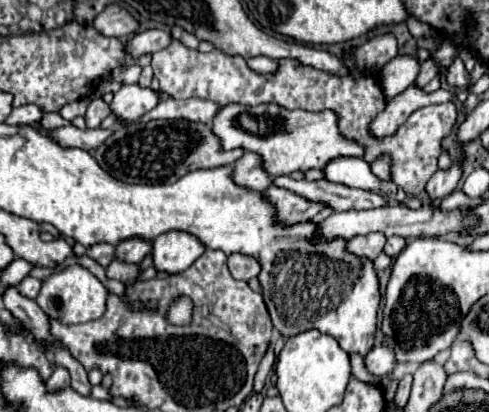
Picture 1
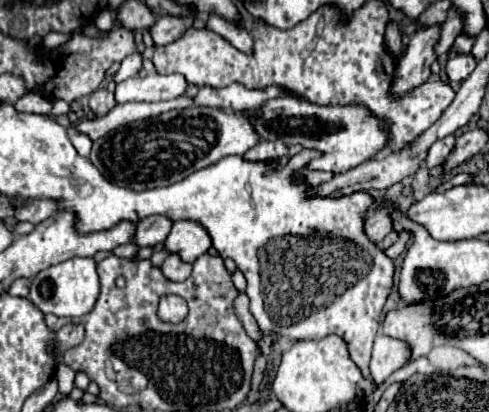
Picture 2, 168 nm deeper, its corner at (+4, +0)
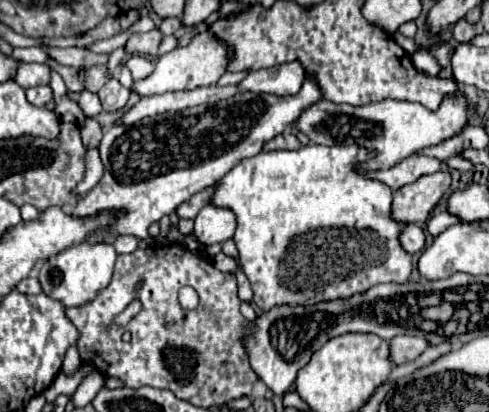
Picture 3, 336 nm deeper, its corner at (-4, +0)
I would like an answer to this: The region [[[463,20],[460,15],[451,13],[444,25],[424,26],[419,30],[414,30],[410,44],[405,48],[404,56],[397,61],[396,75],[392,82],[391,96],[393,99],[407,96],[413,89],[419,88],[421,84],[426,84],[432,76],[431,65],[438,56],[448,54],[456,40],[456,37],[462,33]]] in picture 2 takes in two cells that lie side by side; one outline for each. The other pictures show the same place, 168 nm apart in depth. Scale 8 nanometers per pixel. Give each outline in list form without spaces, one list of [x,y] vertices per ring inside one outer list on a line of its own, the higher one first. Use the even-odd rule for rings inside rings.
[[[452,12],[441,27],[440,39],[438,39],[435,45],[436,57],[448,54],[451,51],[456,37],[462,33],[462,27],[463,20],[460,19],[460,15]]]
[[[439,25],[424,26],[414,30],[404,56],[397,61],[396,75],[392,82],[393,99],[407,96],[413,89],[426,84],[432,76],[431,65],[436,61],[435,45],[440,39]]]

